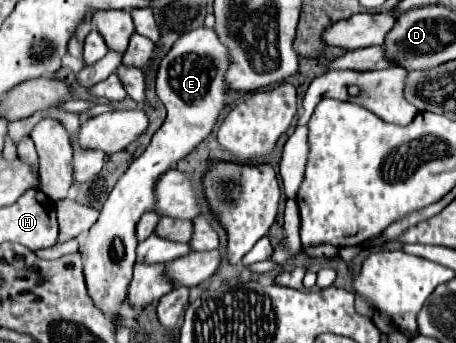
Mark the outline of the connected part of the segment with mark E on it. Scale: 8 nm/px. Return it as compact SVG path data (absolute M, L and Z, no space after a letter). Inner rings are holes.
M201 26L183 34L171 48L171 52L161 60L157 70L157 96L167 108L167 120L155 132L149 148L133 160L127 172L119 178L111 190L99 220L89 230L79 252L83 256L83 273L89 296L107 314L117 314L123 308L127 288L133 276L137 234L135 226L139 216L155 206L155 186L157 180L173 168L179 160L189 156L213 130L217 118L227 106L229 94L225 72L231 64L229 48L219 40L213 28Z

